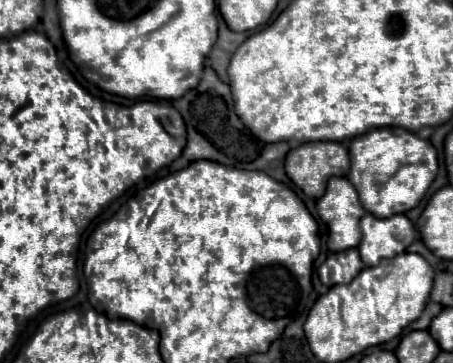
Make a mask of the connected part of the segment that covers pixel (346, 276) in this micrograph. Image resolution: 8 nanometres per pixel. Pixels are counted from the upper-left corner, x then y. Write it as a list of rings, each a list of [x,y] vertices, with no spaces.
[[[348,248],[336,254],[330,254],[318,268],[318,275],[323,285],[332,287],[337,284],[348,284],[364,268],[358,258],[356,248]]]

